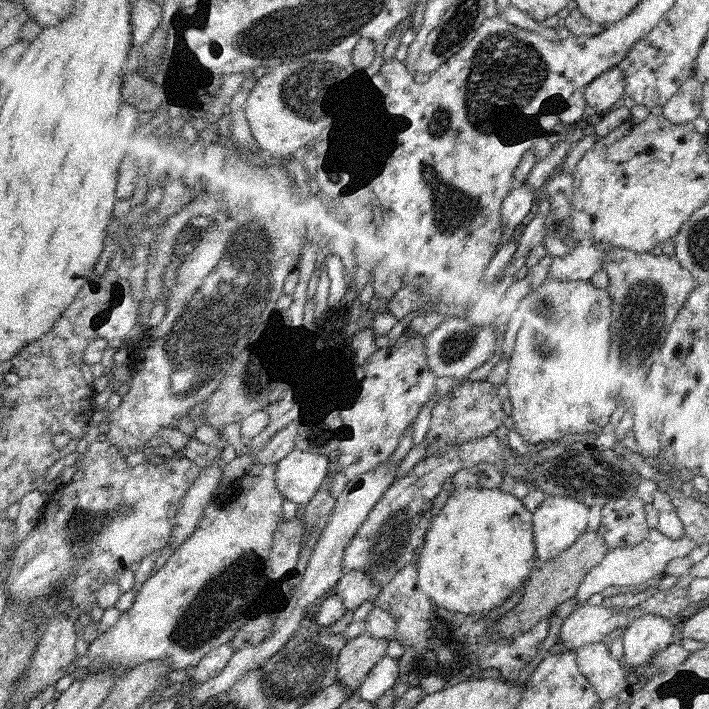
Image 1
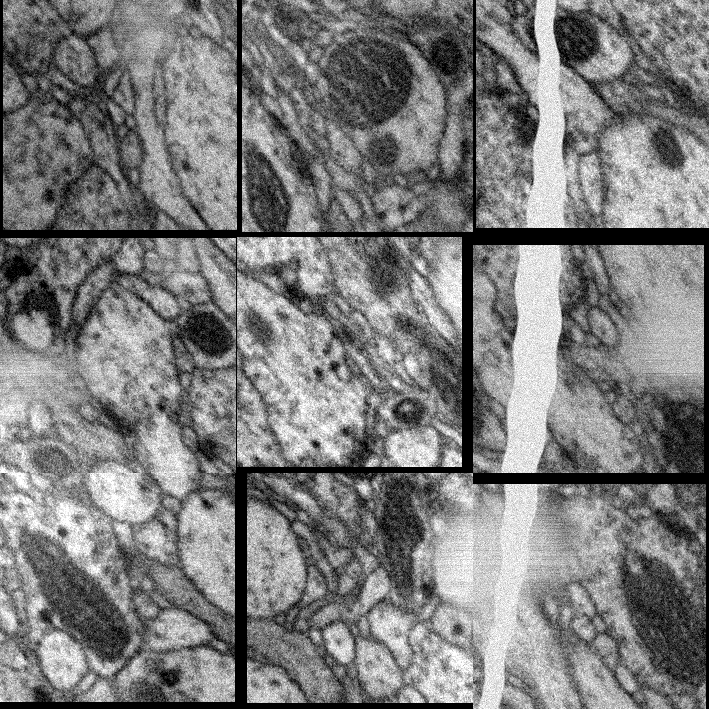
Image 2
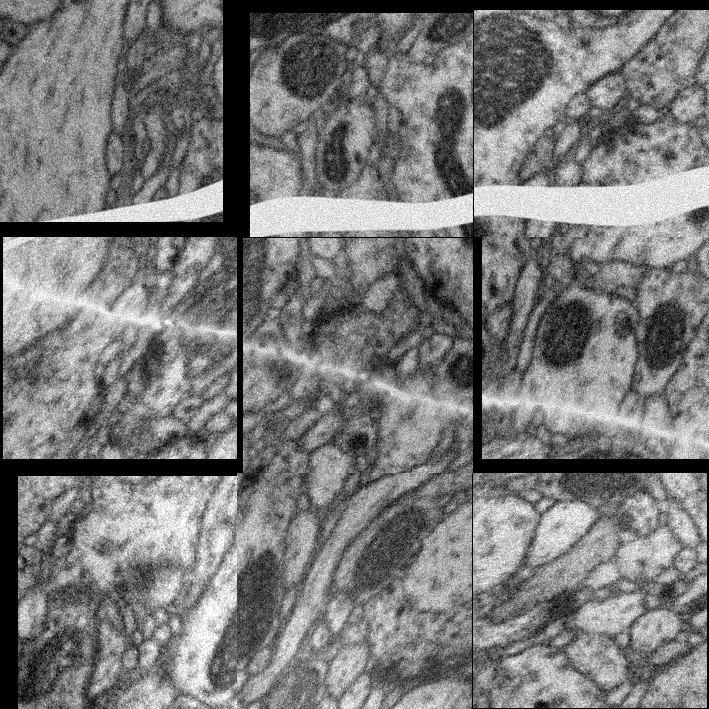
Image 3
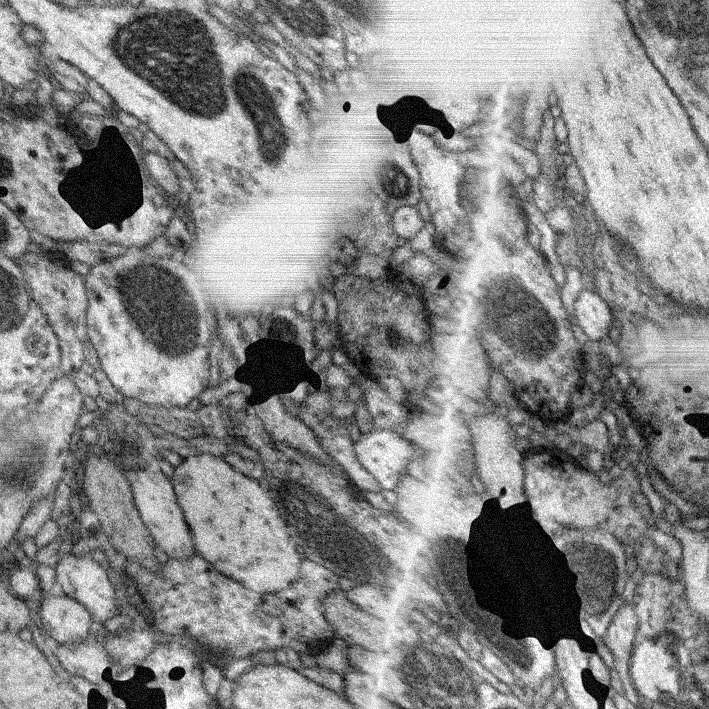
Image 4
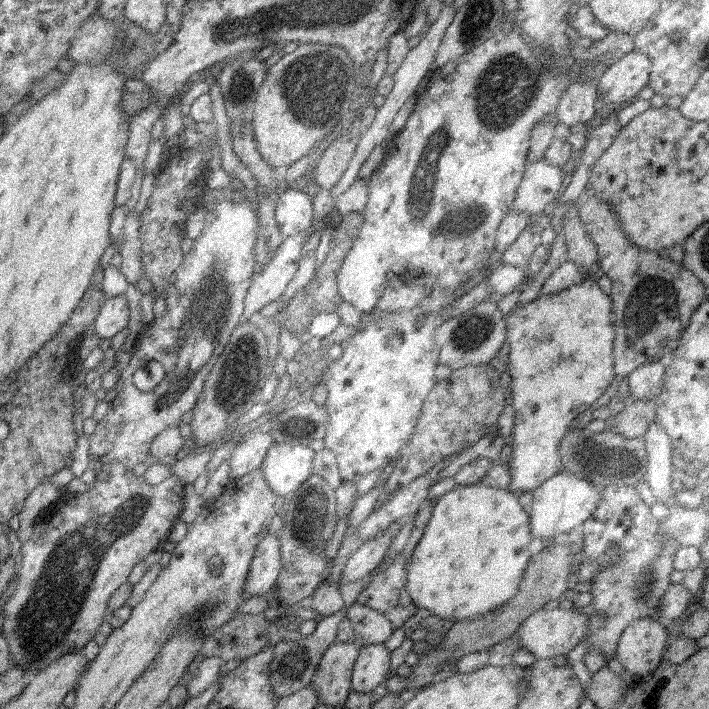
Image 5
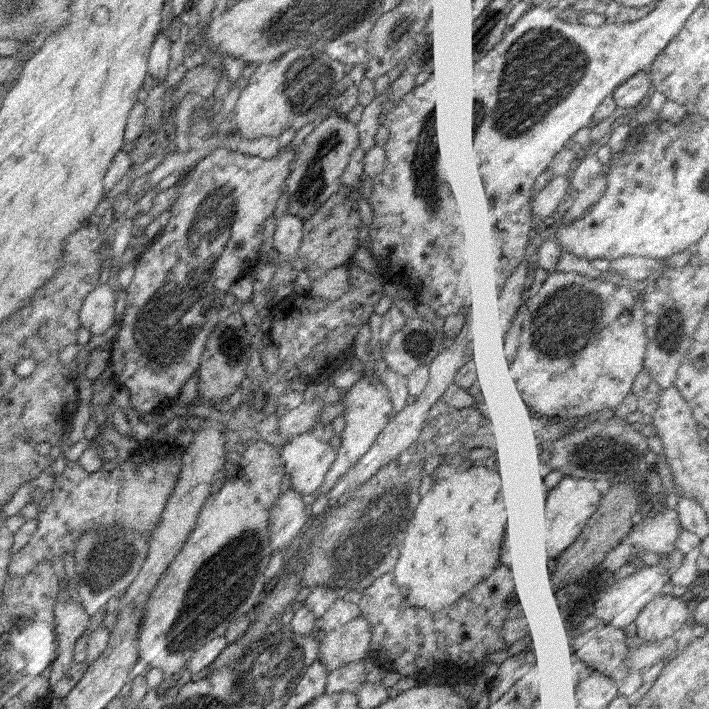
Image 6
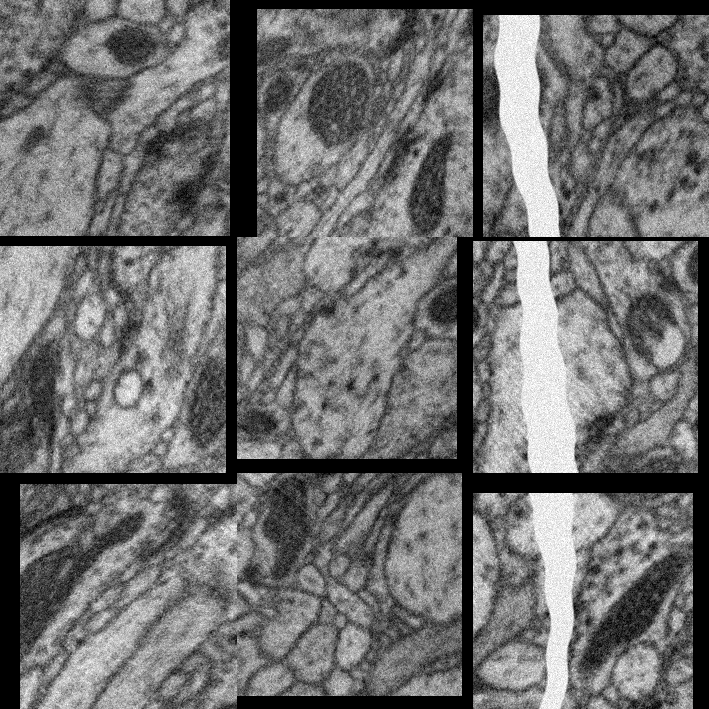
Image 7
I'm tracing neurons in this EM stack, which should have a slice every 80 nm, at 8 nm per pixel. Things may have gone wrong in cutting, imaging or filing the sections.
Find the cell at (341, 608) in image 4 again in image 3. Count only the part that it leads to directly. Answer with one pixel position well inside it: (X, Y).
(349, 664)

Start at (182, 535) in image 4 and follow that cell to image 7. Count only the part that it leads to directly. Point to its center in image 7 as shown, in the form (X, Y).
(580, 520)

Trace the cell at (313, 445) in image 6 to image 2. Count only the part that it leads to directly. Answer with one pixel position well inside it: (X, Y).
(415, 453)

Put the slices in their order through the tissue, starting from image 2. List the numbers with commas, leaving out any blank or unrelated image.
2, 7, 5, 1, 3, 6, 4

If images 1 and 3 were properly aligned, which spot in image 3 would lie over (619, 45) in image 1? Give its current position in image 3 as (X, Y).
(622, 45)

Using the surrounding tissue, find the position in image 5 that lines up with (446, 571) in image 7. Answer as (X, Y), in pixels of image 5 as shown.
(470, 581)

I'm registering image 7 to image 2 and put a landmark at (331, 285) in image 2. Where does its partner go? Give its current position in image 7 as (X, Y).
(310, 274)

